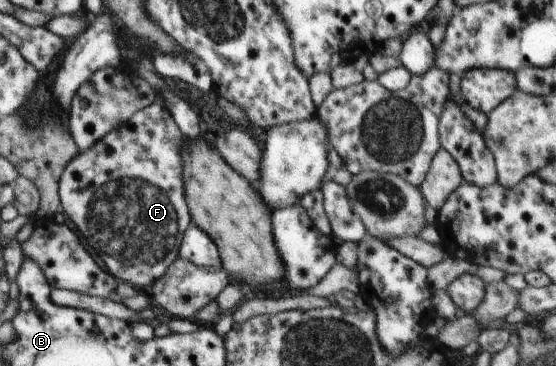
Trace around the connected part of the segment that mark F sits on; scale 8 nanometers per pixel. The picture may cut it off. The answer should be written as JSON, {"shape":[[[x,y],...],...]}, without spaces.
{"shape":[[[156,101],[136,111],[128,121],[112,129],[90,149],[79,151],[78,157],[74,157],[60,175],[58,195],[67,222],[84,237],[92,235],[102,253],[116,257],[118,261],[106,261],[106,271],[118,281],[133,286],[137,292],[146,292],[179,259],[180,241],[192,221],[184,200],[182,148],[185,141],[165,104]]]}

